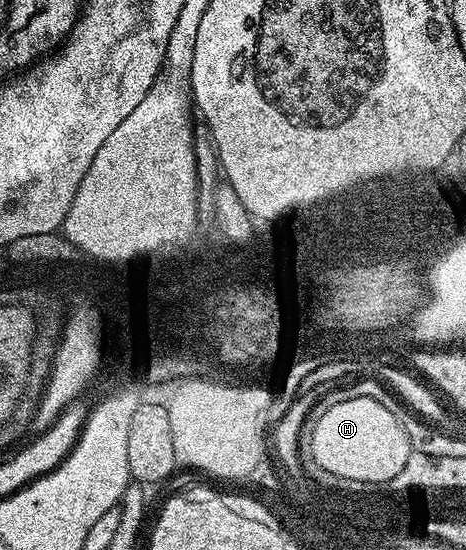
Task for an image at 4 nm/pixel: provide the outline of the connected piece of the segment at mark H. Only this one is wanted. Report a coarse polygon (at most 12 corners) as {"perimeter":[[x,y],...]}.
{"perimeter":[[379,400],[331,404],[312,427],[329,477],[385,482],[411,454]]}

